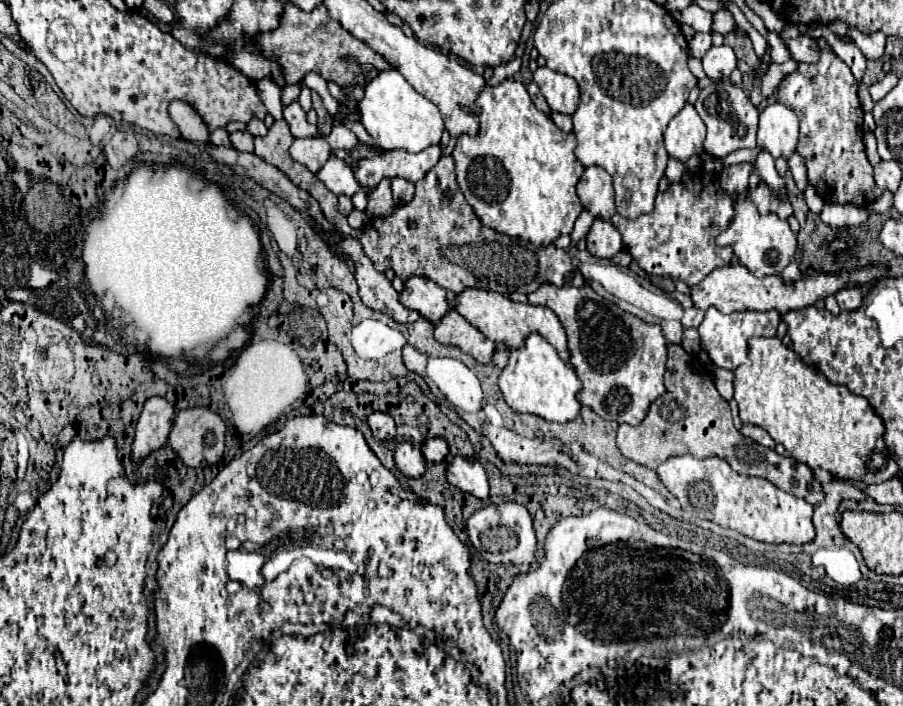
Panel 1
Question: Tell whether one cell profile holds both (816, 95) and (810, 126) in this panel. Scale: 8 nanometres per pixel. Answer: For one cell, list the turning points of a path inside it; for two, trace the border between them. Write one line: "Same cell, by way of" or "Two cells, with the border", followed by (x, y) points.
Same cell, by way of (814, 111)

